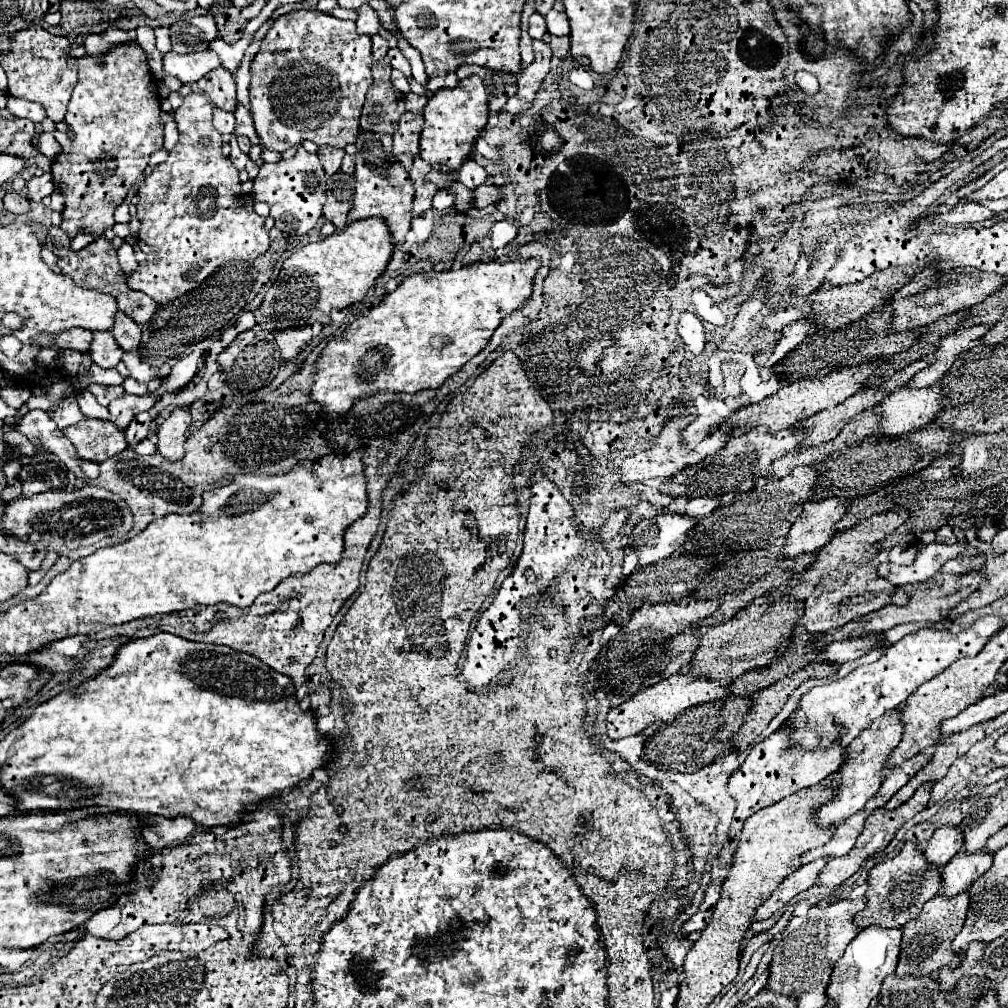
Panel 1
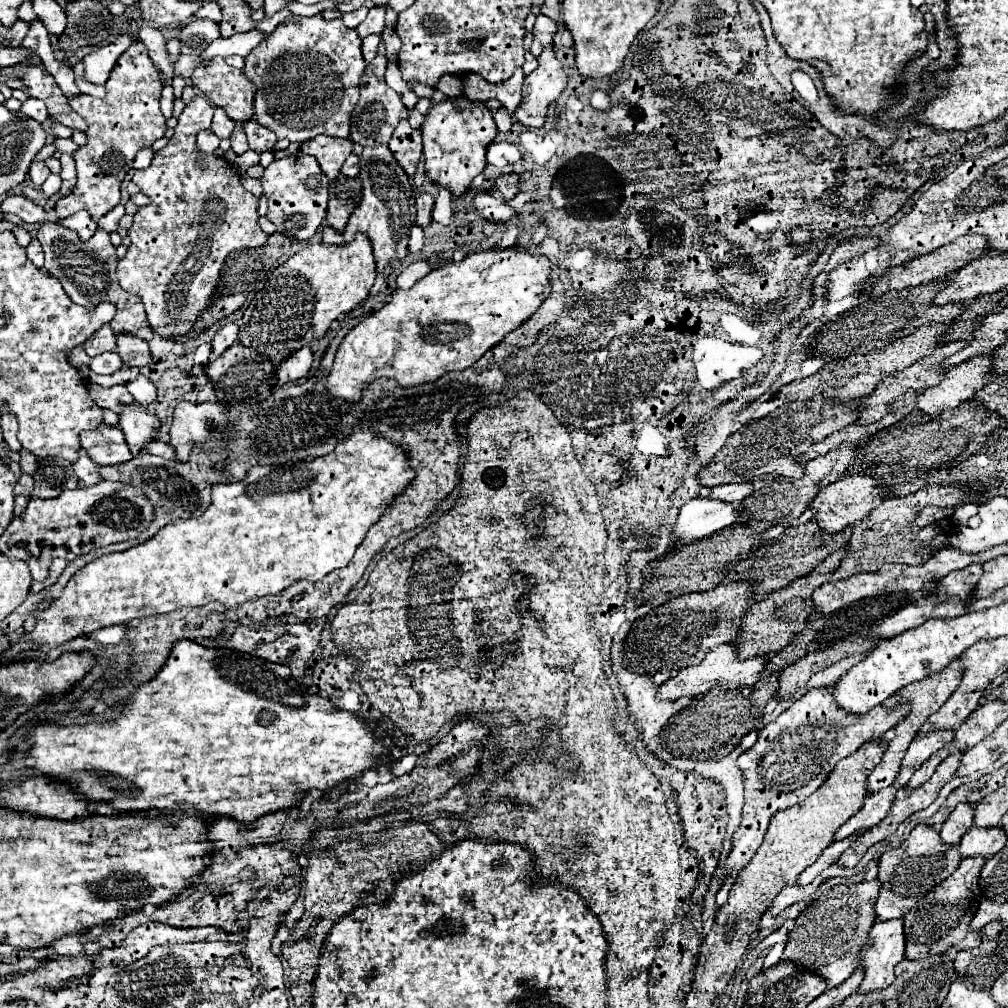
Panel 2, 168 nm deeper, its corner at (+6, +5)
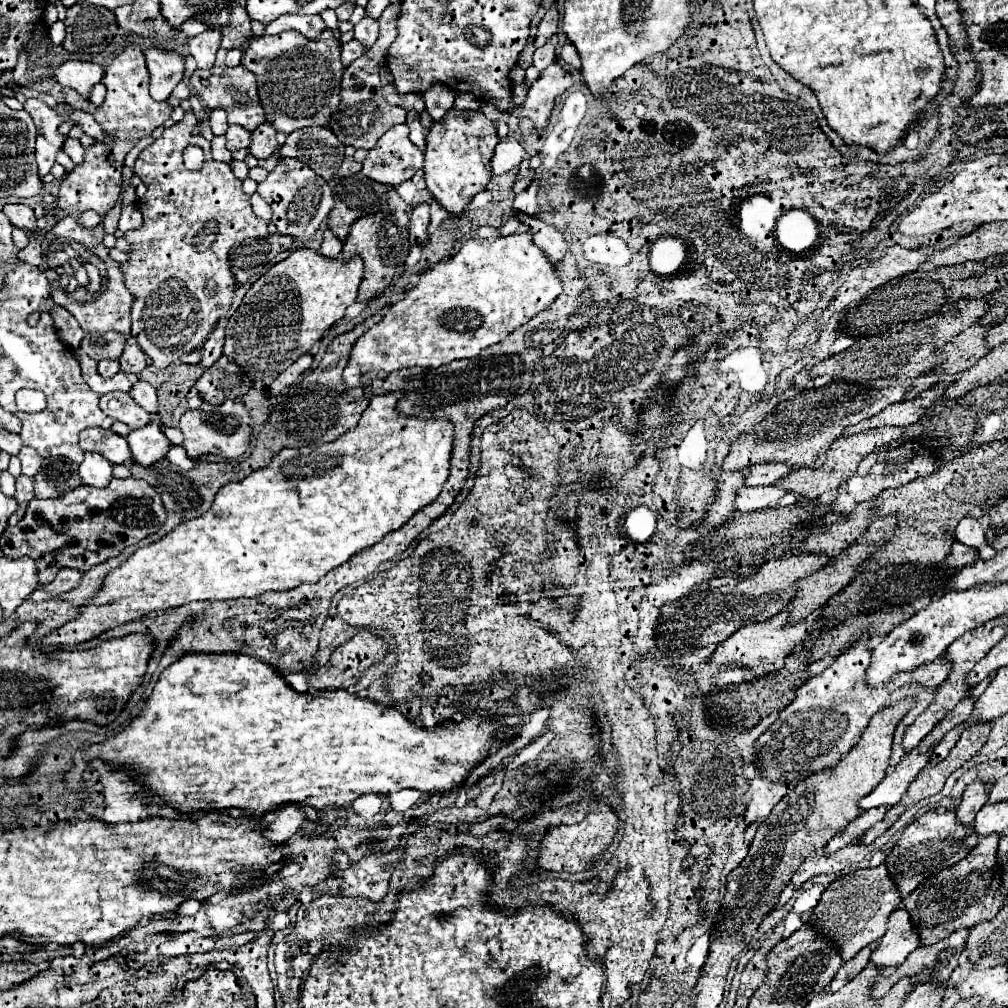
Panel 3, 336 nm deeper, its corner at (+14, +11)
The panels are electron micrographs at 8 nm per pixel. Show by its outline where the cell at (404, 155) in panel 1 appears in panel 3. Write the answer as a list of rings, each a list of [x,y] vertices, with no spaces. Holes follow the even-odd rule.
[[[394,125],[378,139],[376,147],[368,151],[368,157],[362,163],[362,173],[386,185],[400,185],[402,181],[412,179],[418,169],[422,169],[422,161],[424,153],[408,139],[408,125]]]

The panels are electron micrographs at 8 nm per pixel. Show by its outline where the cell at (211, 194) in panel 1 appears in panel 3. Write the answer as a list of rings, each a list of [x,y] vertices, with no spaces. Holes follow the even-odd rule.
[[[192,111],[186,117],[166,129],[160,139],[154,139],[136,159],[134,173],[146,183],[148,193],[138,201],[144,215],[144,225],[138,231],[124,233],[124,239],[132,245],[128,263],[122,265],[126,275],[126,287],[134,297],[132,305],[132,337],[138,347],[152,359],[152,365],[164,371],[176,363],[182,355],[188,355],[204,345],[208,335],[220,317],[226,315],[236,291],[236,279],[230,269],[230,249],[246,239],[268,235],[268,223],[254,215],[250,195],[242,191],[242,181],[234,177],[228,163],[218,163],[210,155],[210,143],[202,135],[194,135],[196,115]],[[188,145],[206,147],[206,163],[200,171],[186,171],[182,153]]]

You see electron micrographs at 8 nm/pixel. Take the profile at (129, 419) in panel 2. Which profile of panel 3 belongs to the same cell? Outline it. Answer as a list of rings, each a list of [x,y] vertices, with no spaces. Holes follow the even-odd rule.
[[[154,423],[146,425],[144,429],[134,429],[128,437],[126,437],[134,461],[144,465],[144,467],[152,467],[156,461],[162,461],[168,453],[168,449],[172,447],[170,441],[166,439],[166,435],[162,433],[162,429]]]

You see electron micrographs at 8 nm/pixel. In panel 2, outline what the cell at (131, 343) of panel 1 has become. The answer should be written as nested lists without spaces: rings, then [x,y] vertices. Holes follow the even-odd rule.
[[[116,335],[116,353],[128,367],[142,367],[150,363],[148,341],[136,339],[136,335]]]

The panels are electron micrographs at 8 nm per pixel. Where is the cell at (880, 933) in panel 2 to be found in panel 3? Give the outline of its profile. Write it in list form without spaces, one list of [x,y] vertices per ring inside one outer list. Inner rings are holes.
[[[896,909],[888,919],[886,935],[872,953],[872,963],[876,963],[880,969],[898,967],[916,947],[920,947],[920,935],[908,917],[908,911]]]

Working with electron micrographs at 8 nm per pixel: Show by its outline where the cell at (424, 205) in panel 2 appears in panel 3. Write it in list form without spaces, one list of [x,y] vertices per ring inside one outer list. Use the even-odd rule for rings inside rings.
[[[426,203],[418,205],[410,217],[410,243],[424,245],[428,241],[428,225],[430,225],[430,209]]]

